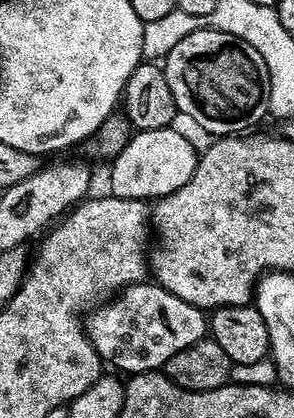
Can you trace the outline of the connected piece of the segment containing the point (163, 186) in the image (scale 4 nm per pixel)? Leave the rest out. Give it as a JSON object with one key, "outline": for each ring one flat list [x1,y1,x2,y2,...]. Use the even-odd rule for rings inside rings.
{"outline":[[170,125,163,129,147,129,146,131,137,131,130,134,127,145,116,155,108,164,109,167,109,188,108,190,115,197,120,199,143,199,146,201,156,201,175,193,191,177,197,168,199,158,198,148,193,148,193,143,181,131,176,131,176,126]]}

